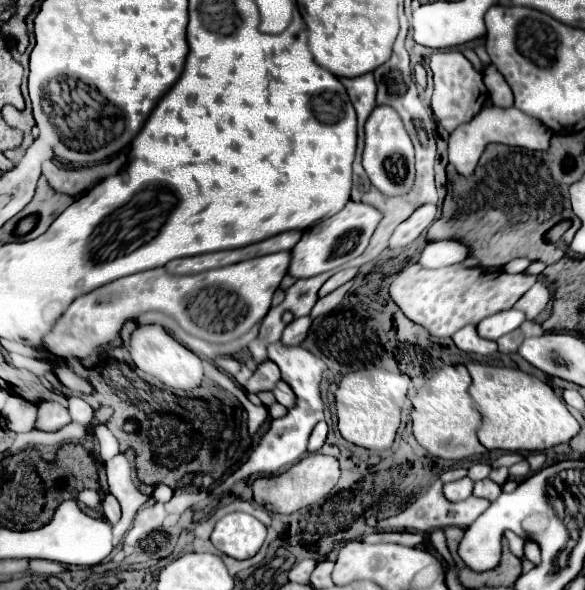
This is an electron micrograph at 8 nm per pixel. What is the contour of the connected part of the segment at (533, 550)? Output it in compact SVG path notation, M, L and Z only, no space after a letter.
M532 539L524 541L524 557L530 559L534 565L540 563L540 547L536 541L532 541Z

